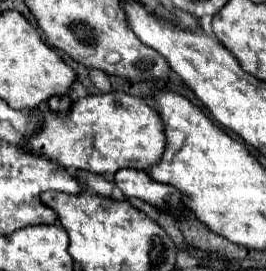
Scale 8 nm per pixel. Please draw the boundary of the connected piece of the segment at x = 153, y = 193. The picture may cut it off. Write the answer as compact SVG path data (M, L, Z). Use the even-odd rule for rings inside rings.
M119 169L115 173L115 183L123 191L123 195L143 199L155 207L163 207L163 199L167 195L167 185L161 185L153 181L145 171L141 169Z

